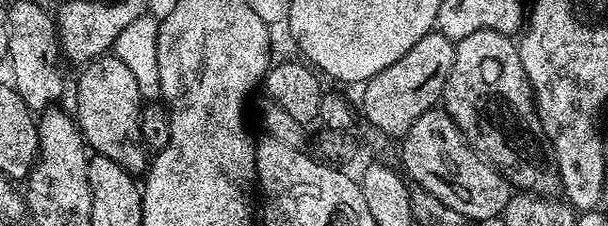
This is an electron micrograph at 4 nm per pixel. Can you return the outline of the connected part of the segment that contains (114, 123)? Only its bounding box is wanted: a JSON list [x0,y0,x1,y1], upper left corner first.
[74,53,142,158]

